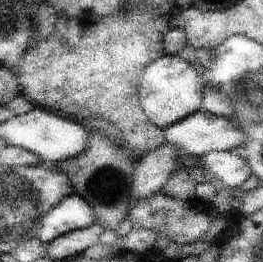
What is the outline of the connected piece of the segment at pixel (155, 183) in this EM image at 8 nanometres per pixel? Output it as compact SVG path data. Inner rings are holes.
M166 141L163 146L159 146L157 150L147 153L137 163L133 172L133 184L130 184L129 188L131 190L129 210L127 210L125 220L121 222L121 226L116 230L120 238L127 237L127 234L134 229L133 222L129 220L131 208L139 200L149 198L155 192L161 192L173 172L187 170L183 164L179 163L178 157L178 148Z

